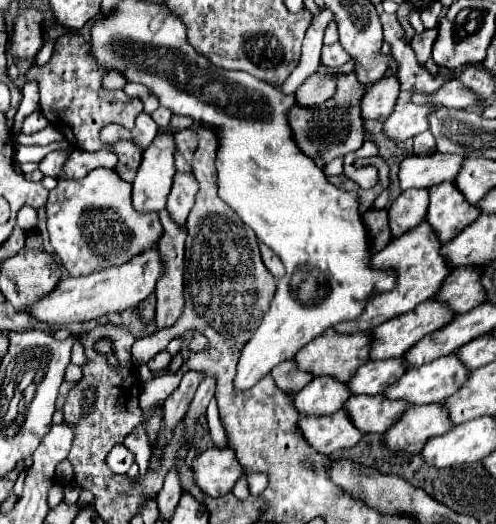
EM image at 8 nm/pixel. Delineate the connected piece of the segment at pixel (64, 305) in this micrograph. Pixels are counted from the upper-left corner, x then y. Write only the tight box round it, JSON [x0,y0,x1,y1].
[23,250,161,326]

